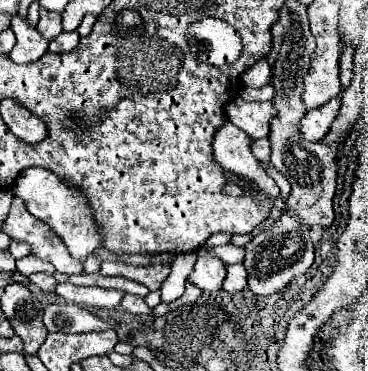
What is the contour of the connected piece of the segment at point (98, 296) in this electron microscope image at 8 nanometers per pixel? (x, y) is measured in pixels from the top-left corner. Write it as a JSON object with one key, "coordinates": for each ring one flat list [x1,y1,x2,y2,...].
{"coordinates":[[58,283,52,291,58,297,64,297,68,303,76,303,84,307,118,307,120,299,124,297,124,293,116,289,76,287,72,283]]}

